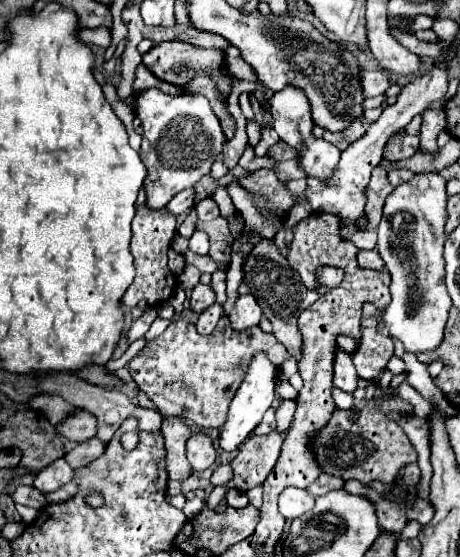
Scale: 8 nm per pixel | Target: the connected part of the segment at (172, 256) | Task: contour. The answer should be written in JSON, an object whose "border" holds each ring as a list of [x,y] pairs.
{"border":[[[172,247],[169,248],[167,255],[170,271],[176,276],[180,275],[186,266],[183,255],[175,252]]]}

